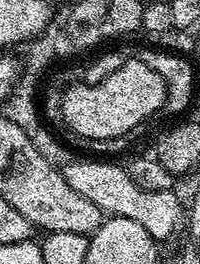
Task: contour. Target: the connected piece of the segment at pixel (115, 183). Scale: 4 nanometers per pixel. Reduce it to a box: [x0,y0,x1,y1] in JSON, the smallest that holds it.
[61,157,184,241]

